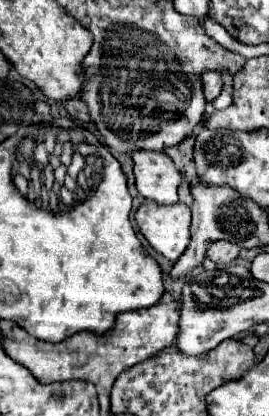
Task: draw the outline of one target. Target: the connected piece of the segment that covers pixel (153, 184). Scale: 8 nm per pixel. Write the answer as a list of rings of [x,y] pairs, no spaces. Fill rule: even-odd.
[[[134,150],[134,176],[138,192],[158,204],[176,204],[178,186],[182,174],[176,170],[174,162],[164,152],[152,150]]]

